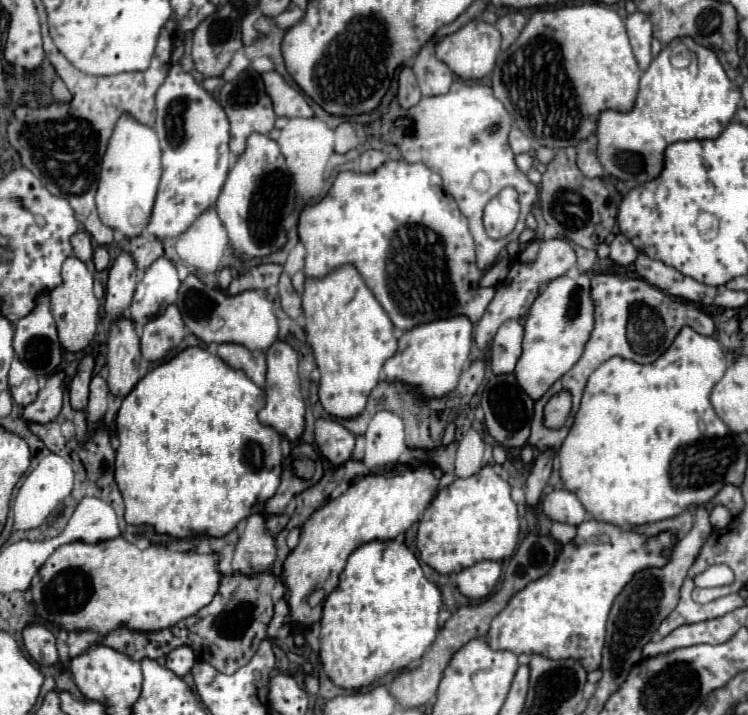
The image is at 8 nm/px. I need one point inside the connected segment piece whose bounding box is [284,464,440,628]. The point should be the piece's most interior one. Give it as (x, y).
(380, 506)

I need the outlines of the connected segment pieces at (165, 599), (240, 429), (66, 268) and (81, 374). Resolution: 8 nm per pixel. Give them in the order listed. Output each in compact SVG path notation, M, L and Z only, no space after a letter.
M118 536L98 544L70 542L60 546L40 568L32 580L32 600L36 602L36 612L44 620L62 626L68 632L74 630L96 630L98 634L108 634L114 628L126 626L130 630L162 630L172 624L196 614L200 608L212 602L216 588L220 586L222 574L218 570L218 560L214 554L200 552L174 552L164 546L148 546L140 550L134 542Z
M190 346L182 352L178 352L168 362L152 368L132 388L132 392L122 400L122 406L120 406L118 416L116 416L116 434L118 434L118 440L120 440L120 446L116 450L114 480L116 480L116 484L122 492L122 498L124 498L126 522L130 522L130 524L148 524L158 534L170 534L170 536L176 536L176 538L188 538L188 536L200 536L200 534L224 536L230 530L234 530L242 518L256 512L256 508L260 508L262 502L266 502L268 498L274 496L274 492L280 484L280 470L282 470L280 434L274 428L264 426L256 416L258 410L264 404L266 404L266 394L264 394L262 388L258 388L244 372L230 368L224 360L220 360L218 356L210 354L206 348L200 348L200 346Z
M70 256L64 262L64 266L62 266L62 284L50 292L50 308L52 308L52 316L56 320L58 338L60 338L62 348L66 348L70 352L84 350L96 334L100 302L96 300L96 296L92 292L92 274L88 272L86 264L80 262L78 258Z
M86 356L80 366L76 376L70 382L70 404L74 410L84 410L88 404L88 392L90 392L90 380L94 374L94 358Z

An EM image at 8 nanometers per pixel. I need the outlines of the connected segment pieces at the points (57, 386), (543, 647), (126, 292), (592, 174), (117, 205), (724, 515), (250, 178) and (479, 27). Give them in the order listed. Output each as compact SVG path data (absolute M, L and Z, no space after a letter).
M56 372L52 374L44 388L38 392L38 398L28 404L28 408L24 408L24 418L30 422L38 422L38 424L46 424L50 420L54 420L62 408L62 394L64 394L64 372Z
M586 520L578 526L576 538L562 548L552 570L516 592L492 620L486 634L488 646L514 654L542 654L552 660L576 658L586 670L596 670L602 660L606 618L614 598L638 570L664 566L668 558L662 556L662 550L672 544L674 536L668 532L646 538L614 524Z
M120 252L108 270L108 284L106 284L104 308L112 318L120 318L130 306L136 280L138 280L138 274L136 274L136 262L132 254Z
M588 136L586 140L582 140L578 144L576 164L582 170L582 174L588 178L596 178L596 176L604 174L604 168L600 166L600 162L596 158L596 136Z
M124 112L116 122L116 128L108 140L108 150L102 160L100 182L96 192L100 220L106 226L124 232L130 238L138 236L150 220L160 174L162 174L160 144L154 128L144 126L132 114Z
M716 506L716 508L712 510L712 514L710 514L710 522L712 522L712 526L716 526L716 528L726 528L730 520L732 520L732 516L730 516L728 508L724 508L724 506Z
M252 134L246 142L246 150L230 168L226 184L216 200L216 212L226 226L236 254L242 258L260 258L280 250L286 244L284 218L292 214L294 198L296 190L278 144L270 136Z
M480 18L470 20L466 26L462 26L460 30L456 30L450 36L444 36L436 44L436 56L444 64L448 64L448 68L452 68L452 72L456 76L468 78L468 80L478 80L478 78L484 78L486 74L490 74L494 68L498 50L500 50L500 32L496 30L496 26L486 24Z

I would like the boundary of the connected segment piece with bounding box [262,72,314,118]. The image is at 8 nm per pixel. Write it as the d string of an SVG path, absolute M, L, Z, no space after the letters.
M266 72L262 74L262 78L266 84L266 92L272 98L272 104L276 104L276 116L288 116L288 118L314 116L314 110L310 108L306 96L294 86L290 86L284 80L284 76L280 76L278 72Z

